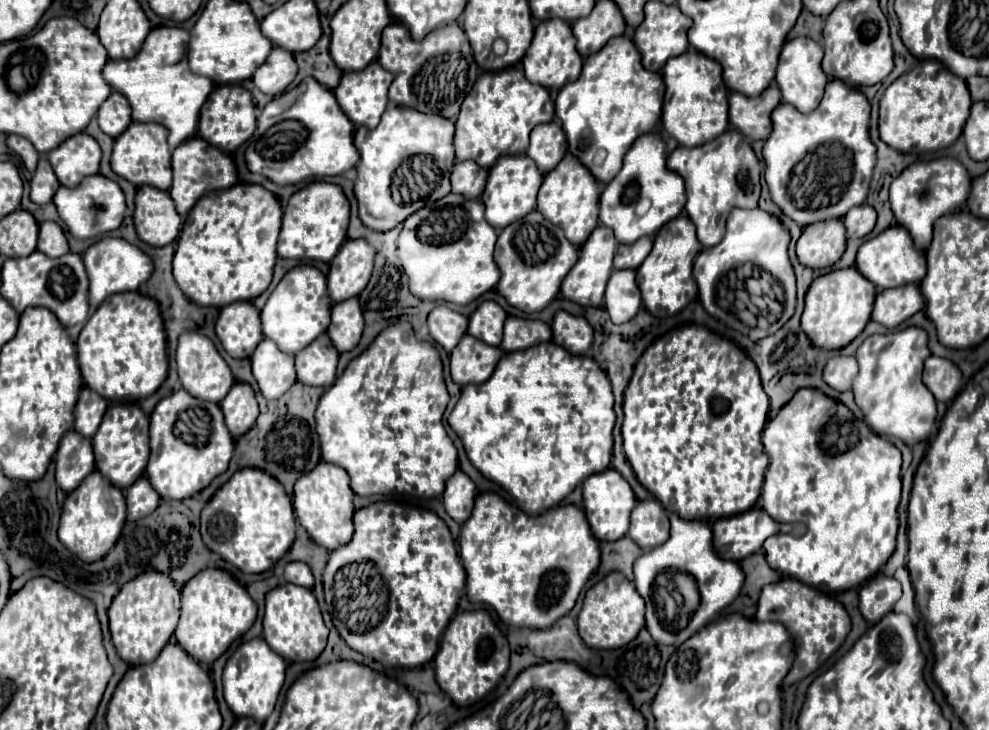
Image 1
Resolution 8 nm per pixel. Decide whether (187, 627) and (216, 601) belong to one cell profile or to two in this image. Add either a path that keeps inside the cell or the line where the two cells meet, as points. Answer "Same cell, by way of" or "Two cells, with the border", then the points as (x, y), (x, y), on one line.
Same cell, by way of (200, 611)

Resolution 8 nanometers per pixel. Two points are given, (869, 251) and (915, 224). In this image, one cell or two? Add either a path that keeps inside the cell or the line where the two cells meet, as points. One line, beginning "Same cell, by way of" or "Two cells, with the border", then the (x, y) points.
Two cells, with the border (895, 225), (905, 228), (908, 231), (908, 234), (912, 237), (914, 248), (916, 248), (918, 252), (925, 253)

